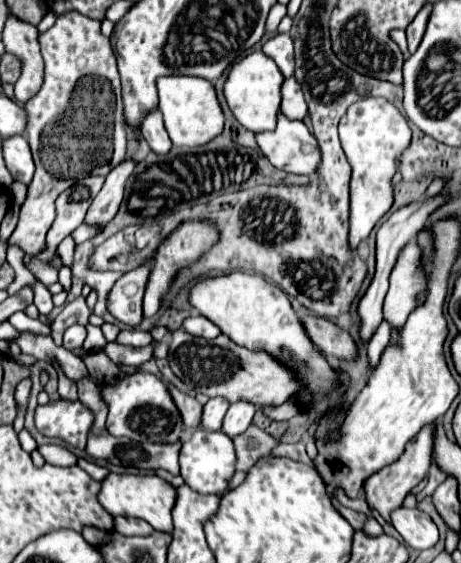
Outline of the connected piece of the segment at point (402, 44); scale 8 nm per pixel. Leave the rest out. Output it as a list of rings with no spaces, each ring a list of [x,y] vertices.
[[[394,30],[391,32],[391,38],[398,44],[405,59],[408,59],[411,54],[408,50],[407,37],[405,30]]]

